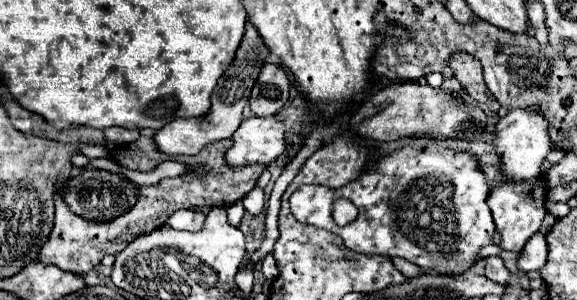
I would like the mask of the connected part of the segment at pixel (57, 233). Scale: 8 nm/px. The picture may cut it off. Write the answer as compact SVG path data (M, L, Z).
M218 140L204 146L196 156L176 156L174 160L186 164L188 170L178 178L164 178L156 186L140 186L136 192L136 204L128 212L124 212L122 216L110 222L92 222L82 216L76 216L70 210L70 206L64 202L66 190L60 188L58 192L54 192L56 218L54 218L52 236L48 238L48 244L44 244L44 248L40 250L40 260L44 264L56 264L62 270L86 274L88 270L96 268L106 254L118 254L136 236L148 234L164 226L164 222L174 210L194 208L194 206L228 208L234 202L242 200L256 186L256 180L246 180L242 176L242 170L232 170L226 166L224 152L228 150L228 146L230 140Z

